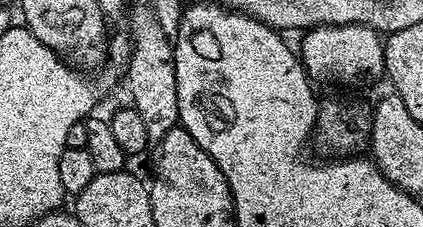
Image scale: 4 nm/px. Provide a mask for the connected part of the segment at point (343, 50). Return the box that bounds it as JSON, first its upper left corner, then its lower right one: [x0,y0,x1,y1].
[298,24,385,82]

